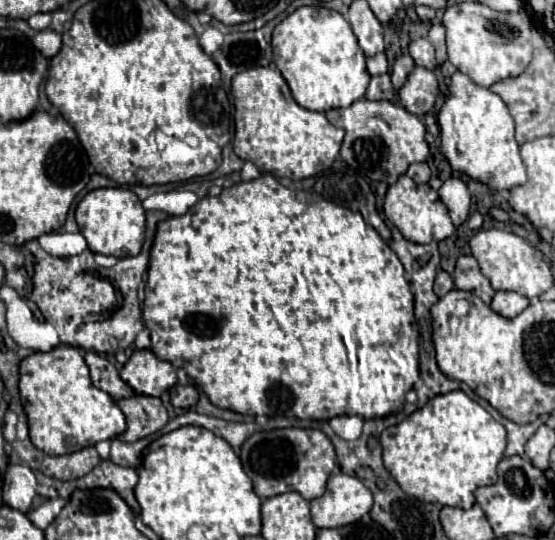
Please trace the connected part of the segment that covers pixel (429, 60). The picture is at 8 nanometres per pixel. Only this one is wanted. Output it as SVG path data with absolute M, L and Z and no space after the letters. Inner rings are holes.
M417 38L409 44L409 54L415 60L415 66L435 70L435 48L427 38Z

